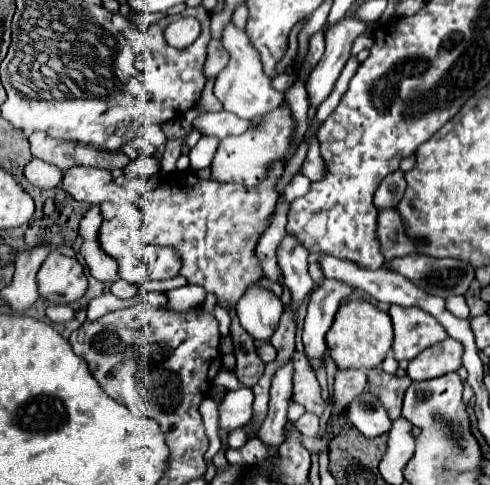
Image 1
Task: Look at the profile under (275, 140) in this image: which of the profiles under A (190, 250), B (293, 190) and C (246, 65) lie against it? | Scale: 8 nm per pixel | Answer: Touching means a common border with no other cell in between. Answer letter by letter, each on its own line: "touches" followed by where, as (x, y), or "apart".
A: touches (247, 184)
B: apart
C: touches (270, 111)

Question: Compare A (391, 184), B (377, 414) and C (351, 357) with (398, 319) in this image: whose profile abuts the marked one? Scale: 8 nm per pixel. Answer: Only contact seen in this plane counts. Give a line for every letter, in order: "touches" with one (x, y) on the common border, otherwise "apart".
A: apart
B: apart
C: touches (392, 328)

